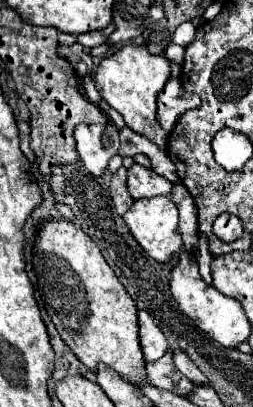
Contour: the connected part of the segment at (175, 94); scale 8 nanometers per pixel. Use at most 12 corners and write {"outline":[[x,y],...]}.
{"outline":[[170,78],[158,96],[160,126],[170,132],[176,120],[200,106]]}

